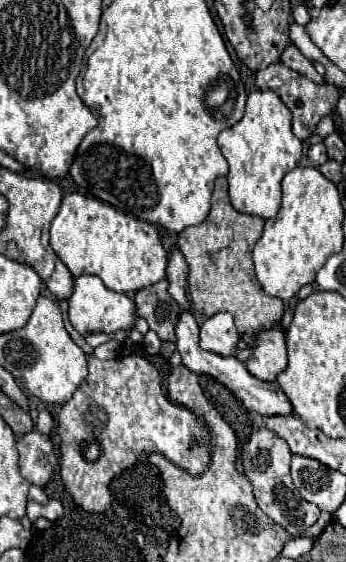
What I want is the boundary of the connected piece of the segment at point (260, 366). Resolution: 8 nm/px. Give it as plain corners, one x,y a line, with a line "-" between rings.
282,325
256,333
246,369
264,381
276,381
276,375
286,369
286,335

